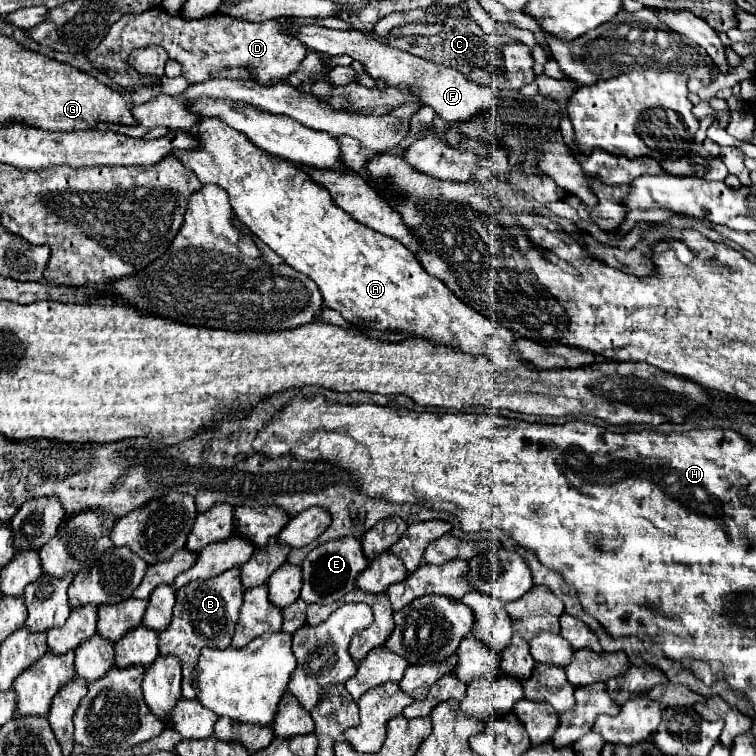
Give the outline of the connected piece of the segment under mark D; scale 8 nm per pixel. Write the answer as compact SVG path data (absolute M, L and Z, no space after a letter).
M153 7L137 15L123 15L105 35L105 39L89 51L89 61L93 67L101 69L109 75L115 83L133 91L143 83L159 83L155 75L141 75L127 65L127 57L133 47L147 47L147 45L161 45L171 59L177 59L183 65L183 77L191 83L201 83L211 79L215 71L227 67L245 67L255 71L257 81L271 81L271 79L285 79L293 73L303 57L307 55L305 43L301 43L295 35L287 35L285 27L277 21L263 21L263 23L249 23L249 21L235 21L231 17L209 15L203 19L183 19L173 17L165 9Z

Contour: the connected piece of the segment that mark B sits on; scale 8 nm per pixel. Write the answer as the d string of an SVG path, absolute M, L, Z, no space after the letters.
M231 567L229 571L205 579L205 581L193 581L181 591L177 591L177 603L173 609L173 619L165 631L159 633L159 653L161 655L177 655L181 659L183 667L183 683L181 683L181 693L183 699L195 699L191 675L193 667L197 663L197 655L203 647L213 647L213 649L225 649L231 645L235 623L237 623L237 613L243 603L243 583L241 583L241 569Z

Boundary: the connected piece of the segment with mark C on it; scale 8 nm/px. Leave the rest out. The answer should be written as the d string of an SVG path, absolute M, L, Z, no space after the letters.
M447 17L443 21L443 31L431 37L401 37L401 39L387 39L387 43L395 49L403 49L407 53L413 53L417 57L429 59L433 63L453 67L461 71L467 79L473 79L473 83L481 83L487 87L497 87L497 89L521 89L523 85L531 83L535 79L533 73L533 55L531 49L521 43L513 41L509 37L499 37L499 49L495 49L495 37L485 35L483 29L471 21L469 17L465 19L453 19Z

